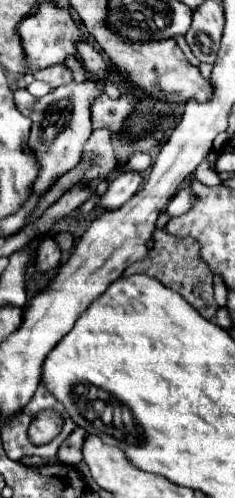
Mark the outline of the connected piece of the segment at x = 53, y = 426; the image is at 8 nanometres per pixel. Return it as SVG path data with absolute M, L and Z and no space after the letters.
M43 409L29 425L29 441L33 445L51 443L63 429L63 415L57 409Z

